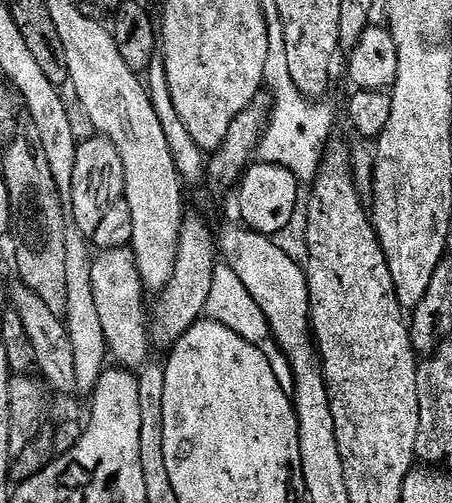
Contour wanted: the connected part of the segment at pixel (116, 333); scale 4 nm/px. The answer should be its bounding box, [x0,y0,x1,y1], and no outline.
[92,248,152,371]

